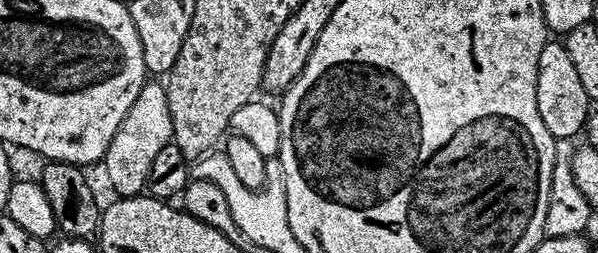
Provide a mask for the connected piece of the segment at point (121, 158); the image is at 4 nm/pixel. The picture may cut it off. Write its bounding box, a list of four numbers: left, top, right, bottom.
[102,81,172,197]

